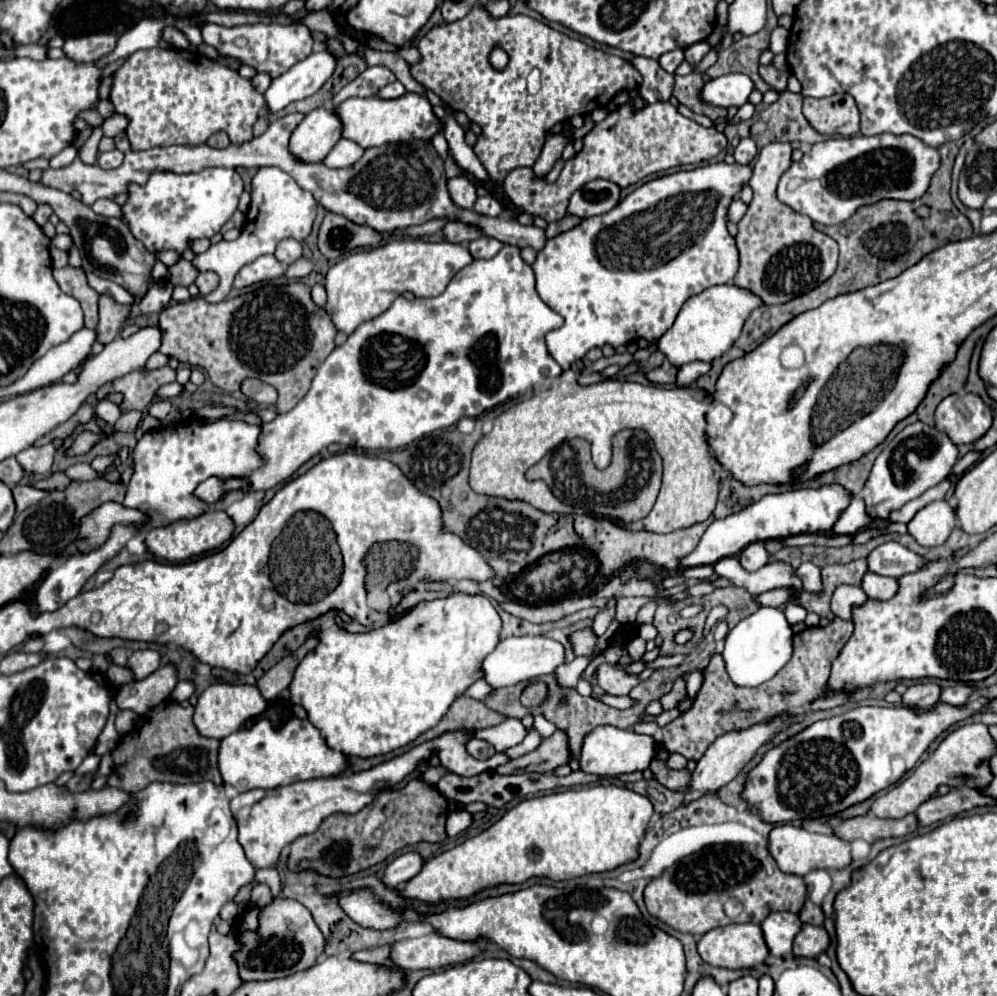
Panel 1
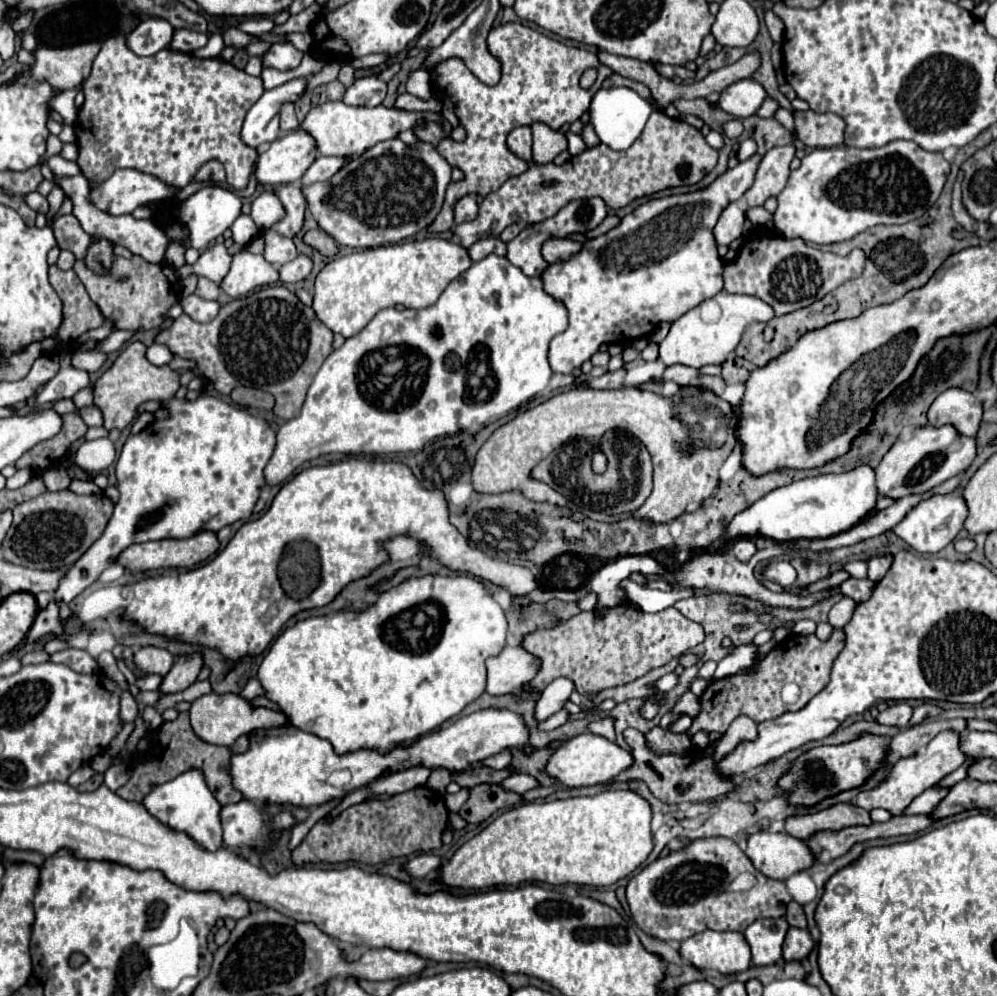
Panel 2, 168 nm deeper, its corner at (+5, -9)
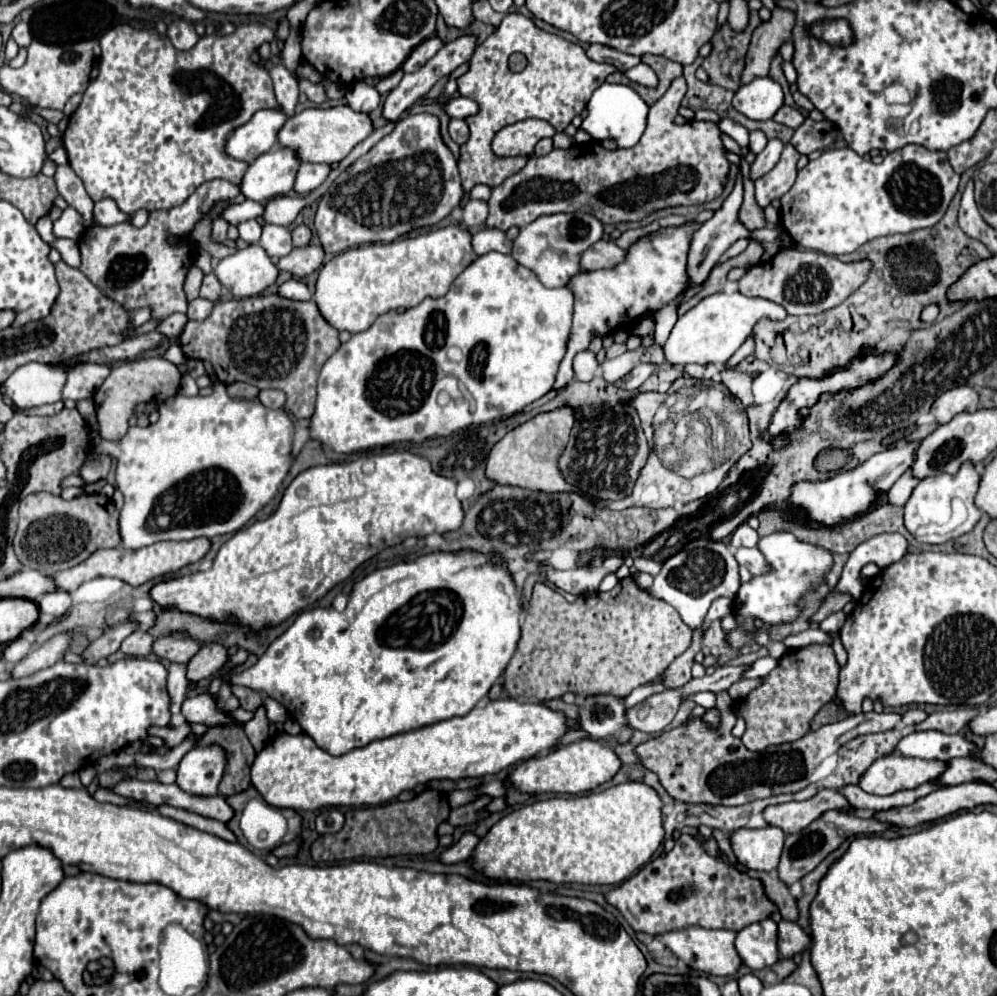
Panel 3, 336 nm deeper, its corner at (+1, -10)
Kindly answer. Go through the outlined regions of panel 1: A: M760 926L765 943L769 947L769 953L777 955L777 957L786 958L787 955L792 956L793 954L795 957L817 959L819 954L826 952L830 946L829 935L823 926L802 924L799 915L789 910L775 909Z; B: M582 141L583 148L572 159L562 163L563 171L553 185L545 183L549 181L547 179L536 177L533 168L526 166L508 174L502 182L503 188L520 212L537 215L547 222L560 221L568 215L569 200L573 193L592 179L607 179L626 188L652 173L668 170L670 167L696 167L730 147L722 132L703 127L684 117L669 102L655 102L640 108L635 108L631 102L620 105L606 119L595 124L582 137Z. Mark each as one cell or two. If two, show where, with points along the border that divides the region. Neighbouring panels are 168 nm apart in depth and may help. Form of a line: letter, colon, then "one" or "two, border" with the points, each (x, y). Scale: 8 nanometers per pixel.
A: two, border (803, 924), (792, 940), (792, 953)
B: one

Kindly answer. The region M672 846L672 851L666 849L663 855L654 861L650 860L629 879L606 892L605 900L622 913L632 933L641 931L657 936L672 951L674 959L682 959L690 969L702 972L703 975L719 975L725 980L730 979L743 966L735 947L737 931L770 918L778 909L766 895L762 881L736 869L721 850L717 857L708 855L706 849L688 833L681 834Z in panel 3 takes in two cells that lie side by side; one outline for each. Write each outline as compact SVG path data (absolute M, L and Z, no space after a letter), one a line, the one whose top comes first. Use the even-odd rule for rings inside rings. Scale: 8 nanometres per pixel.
M688 833L681 834L672 846L674 846L672 851L670 848L666 849L663 855L654 861L650 860L629 879L605 893L607 903L622 913L632 933L641 931L651 936L658 936L695 926L710 930L724 928L737 932L778 912L774 901L766 895L762 881L736 869L721 850L717 857L708 855L706 849Z
M695 926L670 931L657 937L672 951L674 959L682 959L684 963L688 963L686 967L702 972L703 975L719 975L726 980L743 966L742 958L735 947L737 932L729 929L710 930Z

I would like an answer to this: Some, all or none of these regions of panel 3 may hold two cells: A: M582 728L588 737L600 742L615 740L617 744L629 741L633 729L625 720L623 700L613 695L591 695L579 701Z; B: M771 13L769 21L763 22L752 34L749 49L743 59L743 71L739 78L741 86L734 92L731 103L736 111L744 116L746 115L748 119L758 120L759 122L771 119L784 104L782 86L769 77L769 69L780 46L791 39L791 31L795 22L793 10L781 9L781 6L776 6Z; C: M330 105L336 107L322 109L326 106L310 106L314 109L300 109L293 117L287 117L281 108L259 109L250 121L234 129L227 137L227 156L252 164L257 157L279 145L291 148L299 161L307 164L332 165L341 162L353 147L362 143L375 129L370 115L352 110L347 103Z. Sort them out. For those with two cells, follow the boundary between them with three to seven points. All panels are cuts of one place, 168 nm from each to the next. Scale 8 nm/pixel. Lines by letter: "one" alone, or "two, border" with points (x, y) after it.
A: one
B: two, border (768, 76), (756, 76), (741, 85)
C: two, border (287, 117), (277, 132), (278, 144)

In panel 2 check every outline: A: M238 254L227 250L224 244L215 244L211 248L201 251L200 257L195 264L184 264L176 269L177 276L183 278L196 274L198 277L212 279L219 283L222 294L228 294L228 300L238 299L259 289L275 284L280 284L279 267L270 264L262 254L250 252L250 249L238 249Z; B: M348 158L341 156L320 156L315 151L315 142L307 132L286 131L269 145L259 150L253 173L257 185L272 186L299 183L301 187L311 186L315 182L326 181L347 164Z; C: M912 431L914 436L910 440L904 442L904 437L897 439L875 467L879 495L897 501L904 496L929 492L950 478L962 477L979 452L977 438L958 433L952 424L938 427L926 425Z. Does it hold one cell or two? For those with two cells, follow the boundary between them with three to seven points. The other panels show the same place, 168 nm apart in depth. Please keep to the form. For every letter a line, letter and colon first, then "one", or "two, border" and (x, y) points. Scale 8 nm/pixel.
A: two, border (232, 252), (229, 267), (219, 283)
B: two, border (317, 155), (305, 170), (299, 182)
C: one

